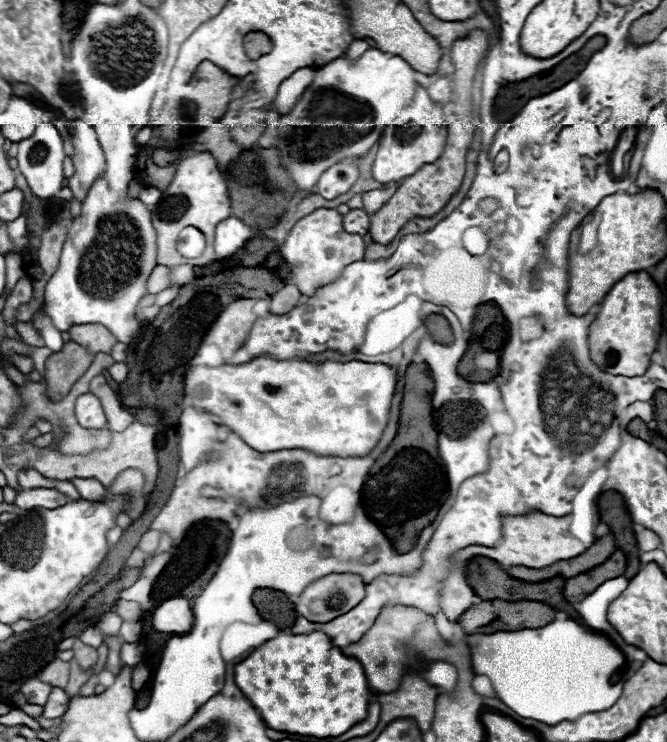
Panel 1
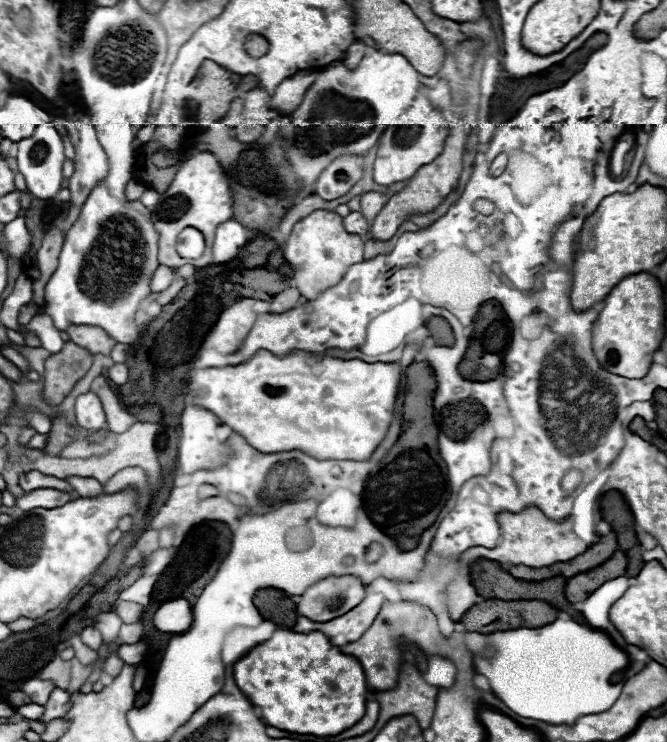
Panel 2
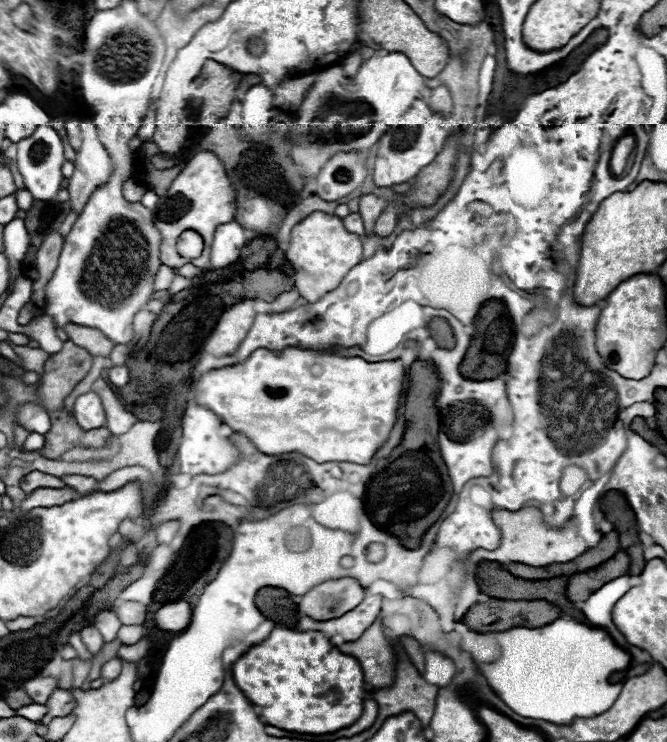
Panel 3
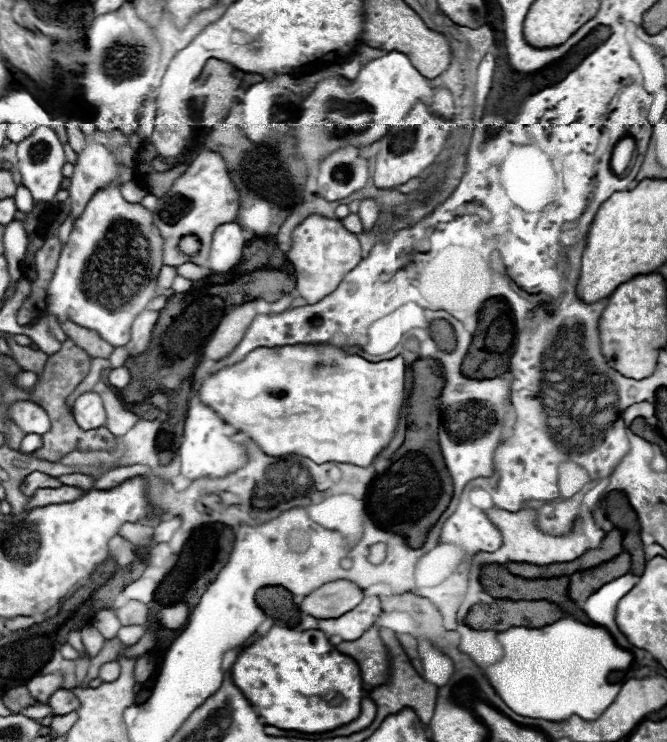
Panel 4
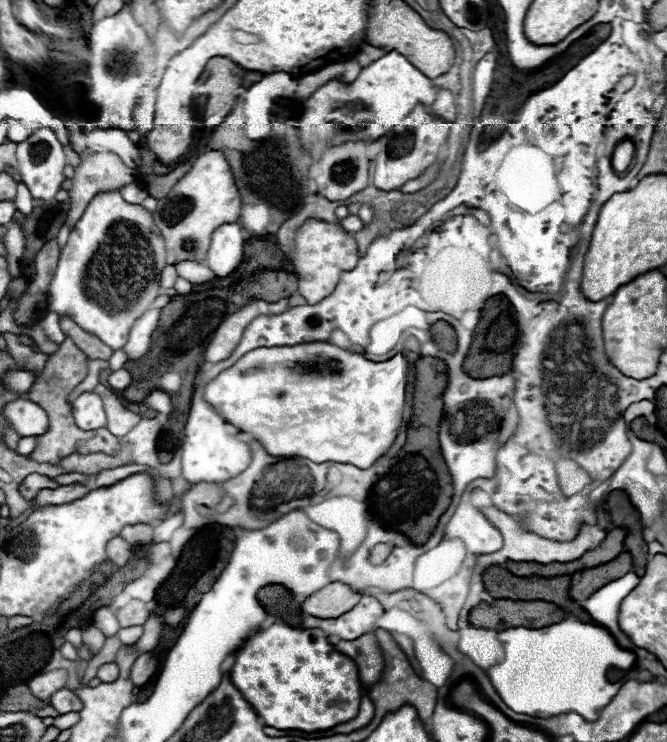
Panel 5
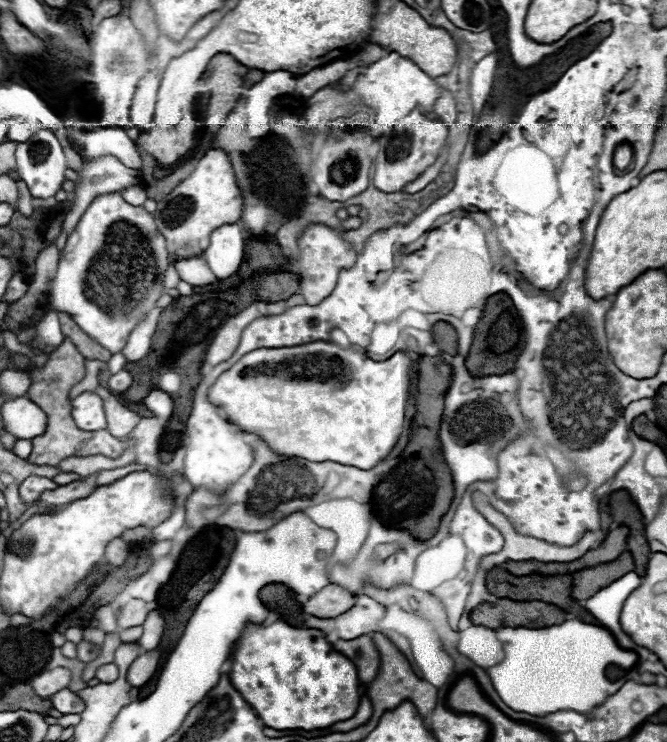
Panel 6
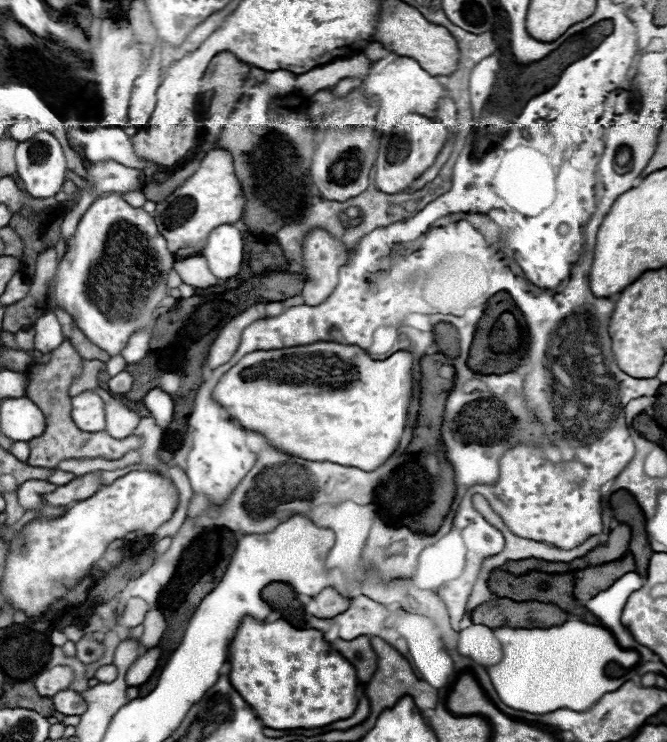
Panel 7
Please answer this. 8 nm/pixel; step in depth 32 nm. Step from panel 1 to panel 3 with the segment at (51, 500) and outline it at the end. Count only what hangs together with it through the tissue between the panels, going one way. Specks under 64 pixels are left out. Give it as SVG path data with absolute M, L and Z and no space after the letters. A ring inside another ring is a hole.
M38 488L34 490L32 494L28 494L20 508L24 512L32 510L32 508L50 508L50 506L62 506L70 500L76 500L80 494L72 488L62 488L62 490L56 490L56 488Z

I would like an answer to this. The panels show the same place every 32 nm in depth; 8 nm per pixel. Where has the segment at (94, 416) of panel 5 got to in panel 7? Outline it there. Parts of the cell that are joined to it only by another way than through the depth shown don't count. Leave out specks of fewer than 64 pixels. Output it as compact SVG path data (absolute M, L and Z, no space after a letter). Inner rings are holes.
M82 392L72 398L72 420L84 432L100 432L106 428L104 402L96 392Z

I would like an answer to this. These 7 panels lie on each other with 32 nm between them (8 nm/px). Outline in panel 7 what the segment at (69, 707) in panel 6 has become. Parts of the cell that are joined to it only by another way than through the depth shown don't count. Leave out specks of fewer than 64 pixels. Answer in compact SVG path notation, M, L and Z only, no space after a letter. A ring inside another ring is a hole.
M62 690L58 694L52 696L52 702L54 702L54 708L60 712L60 714L82 714L86 710L86 702L84 698L74 692L74 690Z

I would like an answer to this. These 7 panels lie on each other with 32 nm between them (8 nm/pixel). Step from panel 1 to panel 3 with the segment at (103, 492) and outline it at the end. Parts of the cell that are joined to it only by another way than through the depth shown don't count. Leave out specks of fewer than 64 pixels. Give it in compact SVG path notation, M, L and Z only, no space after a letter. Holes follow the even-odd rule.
M72 474L72 476L64 476L62 478L70 488L74 488L80 496L86 496L86 494L92 494L92 492L100 492L98 488L98 482L90 476L78 476L78 474Z

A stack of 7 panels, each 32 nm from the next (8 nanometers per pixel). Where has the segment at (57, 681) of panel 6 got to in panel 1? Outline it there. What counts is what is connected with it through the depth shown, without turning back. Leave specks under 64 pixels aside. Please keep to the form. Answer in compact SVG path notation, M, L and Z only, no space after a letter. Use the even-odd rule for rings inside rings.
M32 678L32 680L28 680L28 682L22 684L20 692L26 696L26 702L28 704L44 706L46 700L48 700L48 696L50 696L50 692L52 692L52 686L46 684L46 682L40 682L36 678Z

